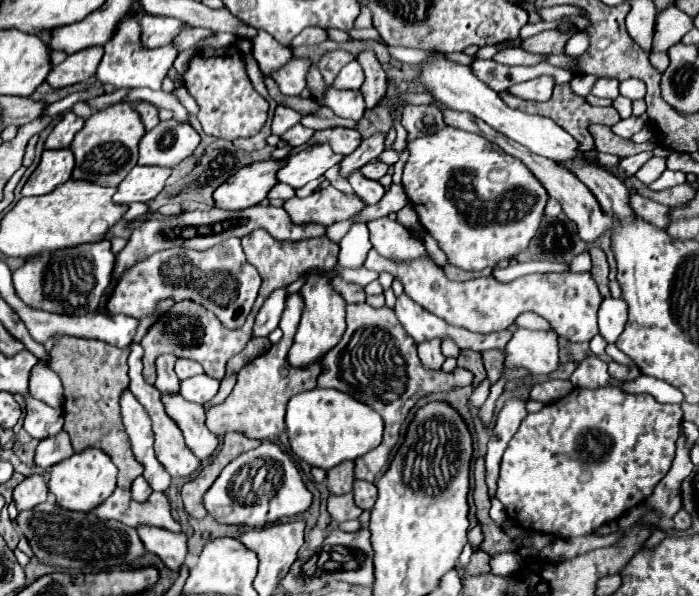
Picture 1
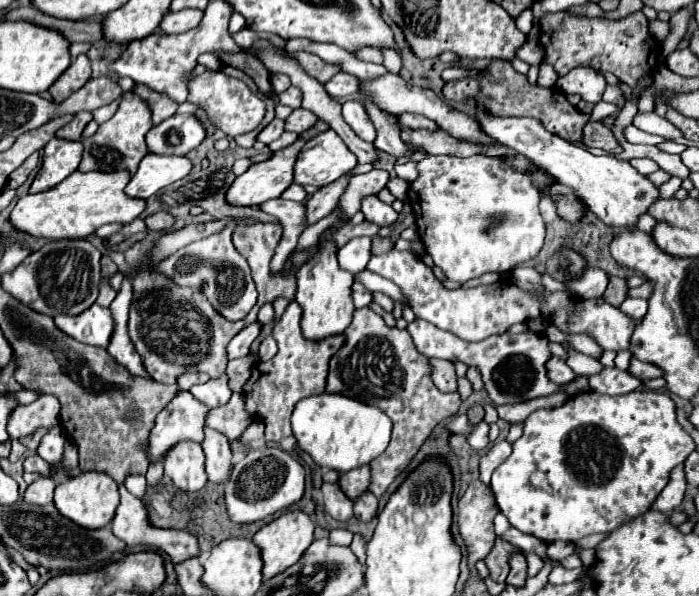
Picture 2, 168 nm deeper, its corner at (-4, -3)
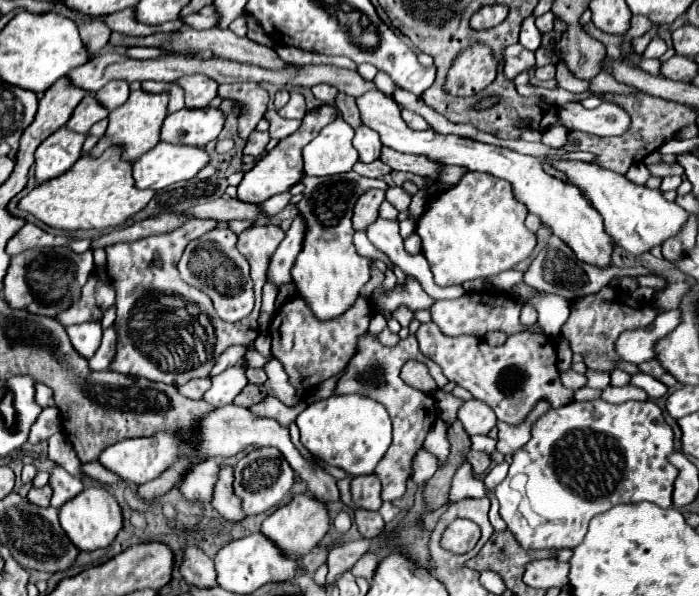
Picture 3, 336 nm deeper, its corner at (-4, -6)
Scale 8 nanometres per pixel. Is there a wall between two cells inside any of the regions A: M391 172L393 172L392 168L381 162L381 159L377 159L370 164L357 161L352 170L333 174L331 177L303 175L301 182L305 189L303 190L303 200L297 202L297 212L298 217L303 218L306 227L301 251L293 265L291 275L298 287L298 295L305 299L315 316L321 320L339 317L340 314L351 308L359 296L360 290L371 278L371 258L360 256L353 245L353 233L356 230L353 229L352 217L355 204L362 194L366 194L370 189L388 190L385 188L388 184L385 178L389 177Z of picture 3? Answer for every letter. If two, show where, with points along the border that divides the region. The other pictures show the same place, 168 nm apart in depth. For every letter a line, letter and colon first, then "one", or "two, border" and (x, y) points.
A: two, border (352, 168), (356, 173), (367, 177), (384, 178)

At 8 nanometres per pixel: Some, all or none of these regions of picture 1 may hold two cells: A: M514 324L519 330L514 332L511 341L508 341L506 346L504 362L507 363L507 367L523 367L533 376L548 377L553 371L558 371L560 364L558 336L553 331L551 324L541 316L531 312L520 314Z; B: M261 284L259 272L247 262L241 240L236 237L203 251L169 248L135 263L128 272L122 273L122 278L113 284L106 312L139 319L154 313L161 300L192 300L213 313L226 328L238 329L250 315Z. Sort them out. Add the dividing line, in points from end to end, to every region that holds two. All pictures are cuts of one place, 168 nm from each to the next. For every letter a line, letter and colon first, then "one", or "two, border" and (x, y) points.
A: two, border (519, 330), (536, 330), (552, 331)
B: one

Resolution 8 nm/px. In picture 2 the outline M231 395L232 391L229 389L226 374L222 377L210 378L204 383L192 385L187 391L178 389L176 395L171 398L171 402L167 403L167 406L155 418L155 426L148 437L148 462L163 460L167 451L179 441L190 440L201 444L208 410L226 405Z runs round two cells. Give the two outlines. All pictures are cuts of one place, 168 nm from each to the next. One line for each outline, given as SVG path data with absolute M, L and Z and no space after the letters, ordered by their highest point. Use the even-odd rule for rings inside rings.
M226 374L222 377L210 378L204 383L192 385L188 391L194 399L208 407L208 410L226 405L232 395Z
M178 389L171 402L155 418L148 437L148 462L163 460L163 456L179 441L203 441L208 407L193 398L189 391Z

